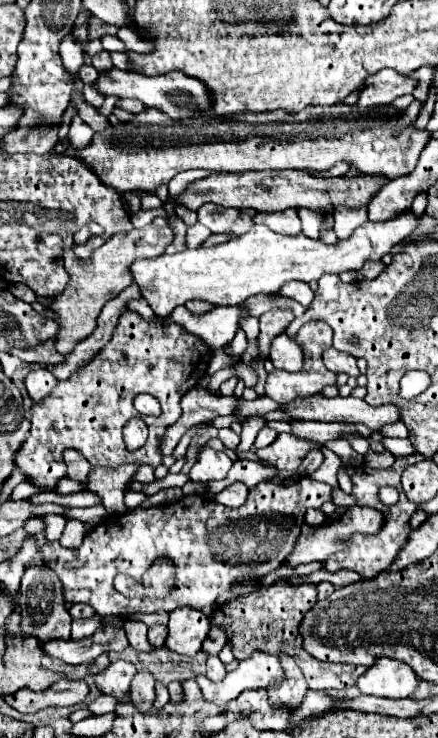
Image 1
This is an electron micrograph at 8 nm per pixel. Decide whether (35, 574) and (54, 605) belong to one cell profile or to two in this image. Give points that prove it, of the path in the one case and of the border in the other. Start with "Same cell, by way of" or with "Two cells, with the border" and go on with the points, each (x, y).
Same cell, by way of (40, 591)

